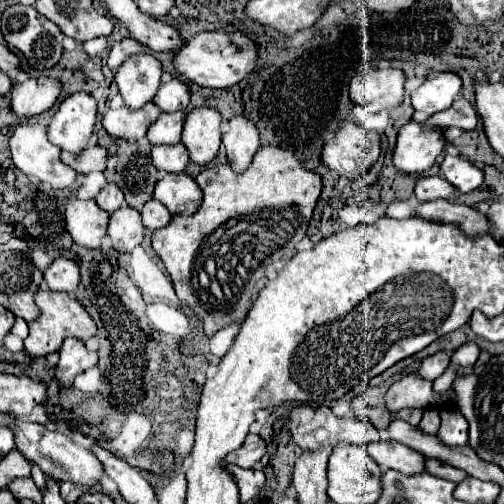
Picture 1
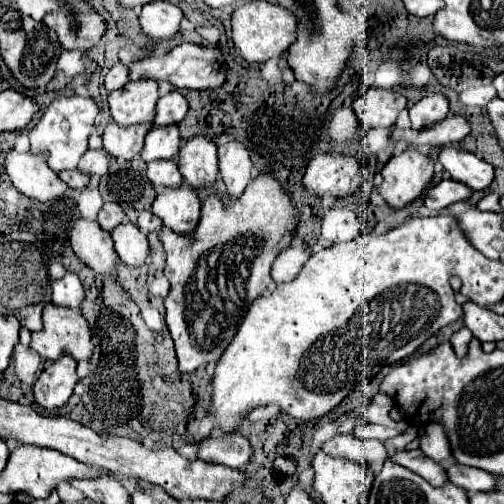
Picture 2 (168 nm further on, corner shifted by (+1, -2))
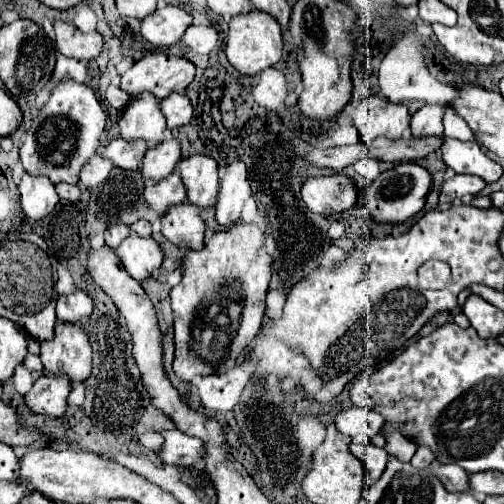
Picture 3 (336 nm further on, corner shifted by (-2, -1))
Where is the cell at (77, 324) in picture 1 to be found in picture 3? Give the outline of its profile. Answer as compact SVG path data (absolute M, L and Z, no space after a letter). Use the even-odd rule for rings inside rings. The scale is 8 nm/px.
M55 325L55 337L41 343L43 367L53 375L63 375L71 383L91 375L91 345L81 327Z

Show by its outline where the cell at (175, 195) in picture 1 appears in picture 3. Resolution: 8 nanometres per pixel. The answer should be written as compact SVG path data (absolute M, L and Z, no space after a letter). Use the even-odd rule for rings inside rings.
M191 203L177 205L167 211L167 217L161 219L161 233L179 249L203 249L205 245L205 223L201 221L199 209Z

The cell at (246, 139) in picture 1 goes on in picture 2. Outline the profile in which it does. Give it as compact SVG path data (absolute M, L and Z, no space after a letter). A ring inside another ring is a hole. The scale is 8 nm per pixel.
M228 142L220 150L220 174L232 198L238 198L252 182L252 162L242 142Z

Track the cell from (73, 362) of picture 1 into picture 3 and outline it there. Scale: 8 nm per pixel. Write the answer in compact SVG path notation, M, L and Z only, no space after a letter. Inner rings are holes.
M43 375L33 383L31 391L25 395L25 403L37 415L61 417L67 409L69 391L71 383L67 383L67 377Z

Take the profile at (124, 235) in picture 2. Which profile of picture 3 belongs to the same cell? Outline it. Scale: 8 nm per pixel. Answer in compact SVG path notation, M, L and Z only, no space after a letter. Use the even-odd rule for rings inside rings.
M131 233L115 253L121 257L121 263L127 273L139 283L147 281L149 277L157 277L159 267L163 263L161 247L151 237L141 239L135 237L135 233Z

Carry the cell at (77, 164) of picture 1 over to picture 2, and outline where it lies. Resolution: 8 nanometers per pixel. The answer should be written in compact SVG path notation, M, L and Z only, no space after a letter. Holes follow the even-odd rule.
M78 168L76 170L64 170L64 172L60 172L58 174L70 188L84 188L84 186L88 186L88 182L90 182L90 176L88 174L84 174L84 172L80 172Z

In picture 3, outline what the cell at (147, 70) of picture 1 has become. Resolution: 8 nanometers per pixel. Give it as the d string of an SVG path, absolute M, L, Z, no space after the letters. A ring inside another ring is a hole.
M141 93L141 97L133 97L123 109L119 121L119 135L125 141L145 139L153 145L163 143L165 139L165 117L159 109L159 101L151 97L151 93Z

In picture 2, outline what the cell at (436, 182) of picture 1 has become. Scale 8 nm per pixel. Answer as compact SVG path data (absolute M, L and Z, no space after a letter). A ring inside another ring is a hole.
M444 178L442 182L438 182L436 186L428 188L424 194L424 206L432 208L432 210L442 210L454 202L460 200L468 200L472 194L472 190L468 190L464 184L454 182L450 178Z

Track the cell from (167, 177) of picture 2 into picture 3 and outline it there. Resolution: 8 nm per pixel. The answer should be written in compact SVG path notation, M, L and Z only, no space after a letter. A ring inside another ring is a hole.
M173 171L169 177L165 177L163 181L159 181L159 185L145 185L145 191L143 191L145 203L159 217L163 217L169 207L181 205L183 201L187 201L185 195L187 193L183 189L183 181L181 181L181 177L179 177L177 171Z

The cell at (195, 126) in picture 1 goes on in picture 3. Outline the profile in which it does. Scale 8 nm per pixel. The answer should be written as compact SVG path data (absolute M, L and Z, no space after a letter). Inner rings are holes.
M193 155L179 163L179 175L187 189L187 201L201 209L217 203L217 163L207 155Z

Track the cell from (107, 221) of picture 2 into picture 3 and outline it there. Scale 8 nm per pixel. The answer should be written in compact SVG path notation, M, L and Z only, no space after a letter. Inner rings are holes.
M111 225L107 231L105 231L105 243L107 247L111 249L117 249L121 245L121 241L129 235L129 227L127 225Z

